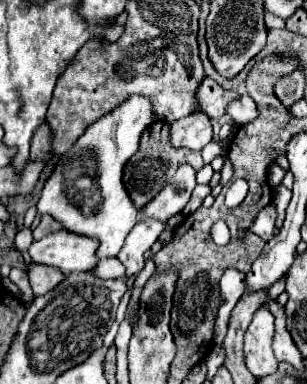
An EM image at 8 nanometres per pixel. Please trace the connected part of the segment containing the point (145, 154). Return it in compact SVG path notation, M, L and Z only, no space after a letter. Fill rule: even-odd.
M160 119L154 121L142 135L140 139L140 151L128 161L128 167L124 169L124 183L128 187L128 193L132 195L132 201L136 203L138 209L146 207L168 183L168 179L178 171L180 165L190 163L196 171L204 167L202 153L200 151L188 151L188 149L178 149L170 143L170 125L168 121Z

